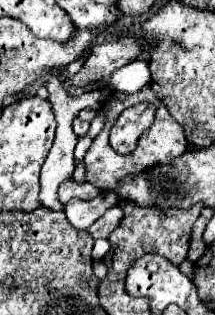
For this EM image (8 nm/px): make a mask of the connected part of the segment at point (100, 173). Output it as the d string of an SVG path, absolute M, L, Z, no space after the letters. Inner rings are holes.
M144 87L142 91L138 91L138 93L134 93L134 95L110 93L110 95L106 97L106 105L110 107L106 125L104 125L102 133L92 141L92 145L90 145L90 149L88 149L86 157L84 157L88 183L96 185L98 189L102 189L102 191L114 191L114 189L120 187L120 181L122 181L124 177L128 177L128 175L140 175L140 173L144 173L146 169L156 167L156 165L162 165L162 163L172 163L176 157L180 157L182 153L188 151L188 139L186 139L186 135L184 135L182 125L170 115L170 111L164 107L164 103L156 97L156 93L154 93L150 87ZM138 103L150 103L150 105L156 107L154 123L152 123L152 127L140 137L140 143L138 143L138 147L136 147L134 153L118 155L118 153L112 149L110 141L108 141L110 127L114 125L116 117L118 117L124 109L128 109L128 107L132 107L132 105L138 105Z

